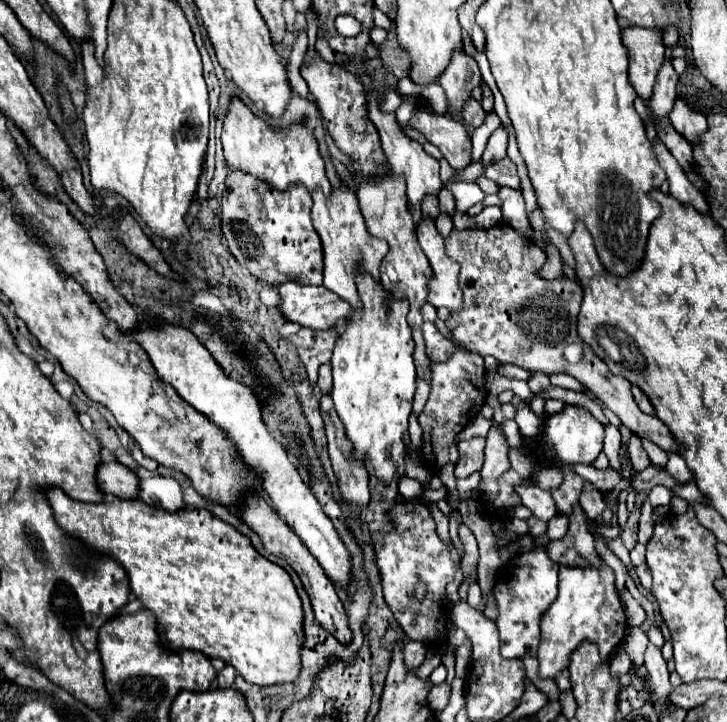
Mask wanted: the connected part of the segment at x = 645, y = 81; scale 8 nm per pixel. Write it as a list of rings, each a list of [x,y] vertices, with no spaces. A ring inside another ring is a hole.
[[[630,27],[622,31],[622,41],[630,57],[630,85],[636,89],[642,101],[652,97],[658,69],[664,61],[664,45],[660,31],[648,31],[642,27]]]

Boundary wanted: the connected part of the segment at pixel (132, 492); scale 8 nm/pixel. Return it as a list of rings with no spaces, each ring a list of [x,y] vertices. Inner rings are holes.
[[[118,461],[100,463],[96,469],[96,483],[102,493],[114,495],[120,499],[134,499],[136,497],[136,473],[124,467]]]

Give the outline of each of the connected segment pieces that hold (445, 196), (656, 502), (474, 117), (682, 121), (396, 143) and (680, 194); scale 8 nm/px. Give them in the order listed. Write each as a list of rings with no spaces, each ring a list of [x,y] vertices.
[[[442,189],[438,193],[438,201],[440,201],[440,211],[442,213],[448,213],[448,215],[454,215],[454,197],[448,189]]]
[[[655,486],[652,491],[650,491],[650,497],[648,497],[652,507],[667,506],[670,505],[670,499],[672,499],[672,491],[668,487]]]
[[[472,99],[472,103],[468,103],[468,107],[464,107],[464,121],[472,127],[480,127],[484,123],[484,119],[486,119],[486,111],[482,109],[482,105],[476,99]]]
[[[680,99],[676,101],[676,107],[672,111],[672,117],[670,117],[674,129],[684,135],[692,145],[698,145],[700,143],[700,135],[708,129],[706,125],[706,117],[702,113],[696,113],[692,111],[686,103],[682,103]]]
[[[368,91],[368,113],[372,115],[372,121],[376,123],[376,129],[380,133],[380,141],[382,141],[382,149],[386,153],[386,161],[390,165],[390,171],[396,175],[396,177],[404,177],[406,181],[406,195],[408,195],[408,205],[416,207],[422,203],[422,199],[426,195],[432,195],[432,193],[438,193],[444,183],[440,181],[440,175],[438,175],[438,161],[432,159],[430,155],[424,153],[422,145],[418,141],[412,141],[408,135],[402,133],[402,129],[398,127],[396,123],[396,117],[394,113],[382,113],[378,109],[378,93],[376,91]]]
[[[656,139],[652,147],[654,147],[654,153],[656,153],[658,161],[660,161],[660,167],[662,167],[662,169],[666,171],[666,175],[668,175],[670,195],[672,195],[674,199],[678,199],[680,203],[684,203],[684,205],[692,205],[692,207],[698,209],[700,213],[708,213],[710,207],[708,207],[706,197],[704,197],[700,191],[696,191],[696,187],[688,181],[688,177],[684,175],[682,167],[680,167],[678,161],[672,157],[672,153],[666,149],[666,145],[664,145],[660,139]]]

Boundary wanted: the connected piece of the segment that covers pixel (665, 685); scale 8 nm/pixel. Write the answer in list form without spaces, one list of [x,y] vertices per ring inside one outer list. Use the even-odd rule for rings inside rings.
[[[652,645],[652,647],[646,649],[644,665],[648,669],[648,675],[650,675],[650,681],[652,681],[652,687],[654,687],[656,695],[660,695],[660,699],[664,699],[664,695],[668,695],[668,691],[672,691],[672,685],[670,685],[670,679],[668,679],[666,661],[662,657],[660,647]]]

